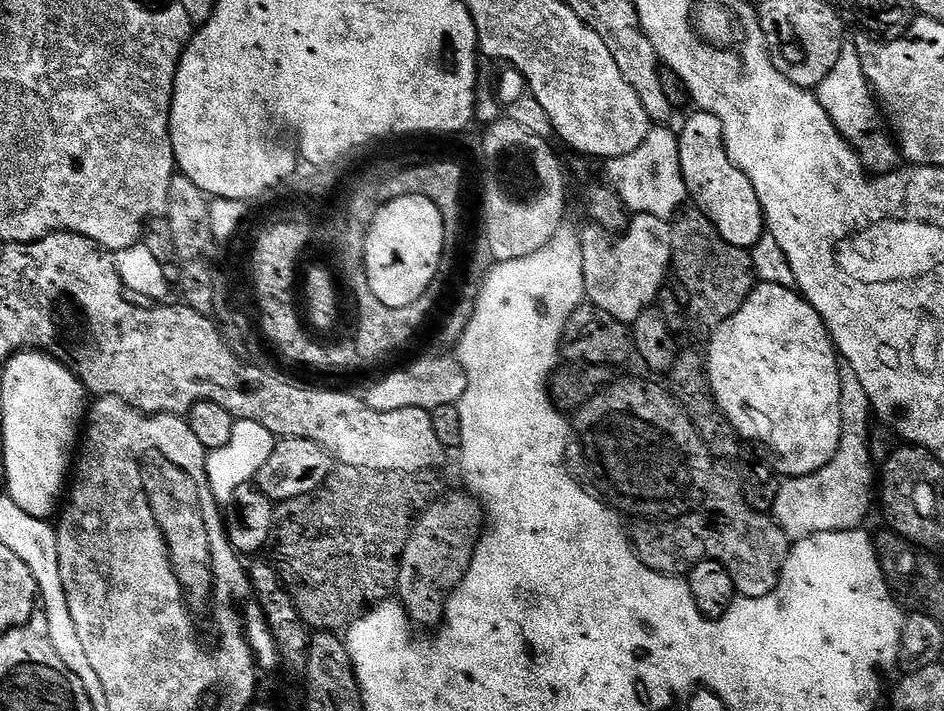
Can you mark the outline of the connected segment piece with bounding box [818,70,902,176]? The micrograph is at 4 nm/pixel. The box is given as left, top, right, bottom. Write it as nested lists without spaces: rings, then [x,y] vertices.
[[[839,70],[829,72],[828,77],[818,85],[818,99],[822,106],[822,110],[832,120],[832,125],[834,125],[836,131],[839,132],[841,141],[843,141],[847,147],[849,144],[849,146],[856,151],[857,158],[869,168],[867,171],[877,176],[885,176],[888,172],[897,171],[902,157],[898,151],[897,145],[894,143],[893,137],[889,135],[883,127],[880,129],[879,126],[876,125],[876,116],[878,120],[877,105],[870,95],[870,89],[867,83],[865,83],[857,73],[856,76],[852,72],[839,72]]]

